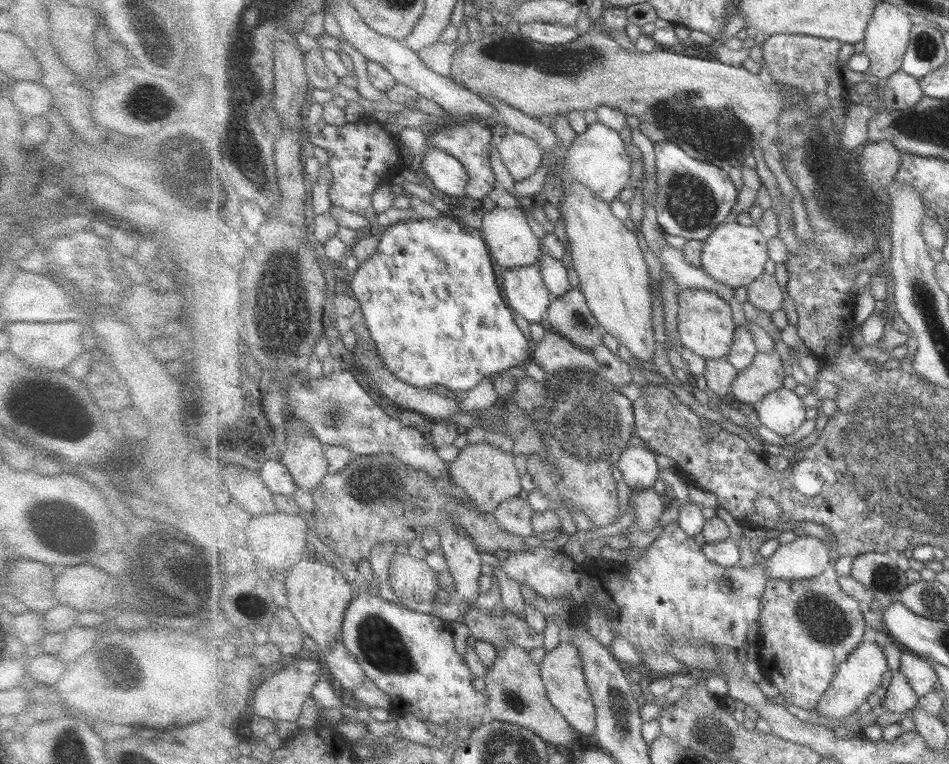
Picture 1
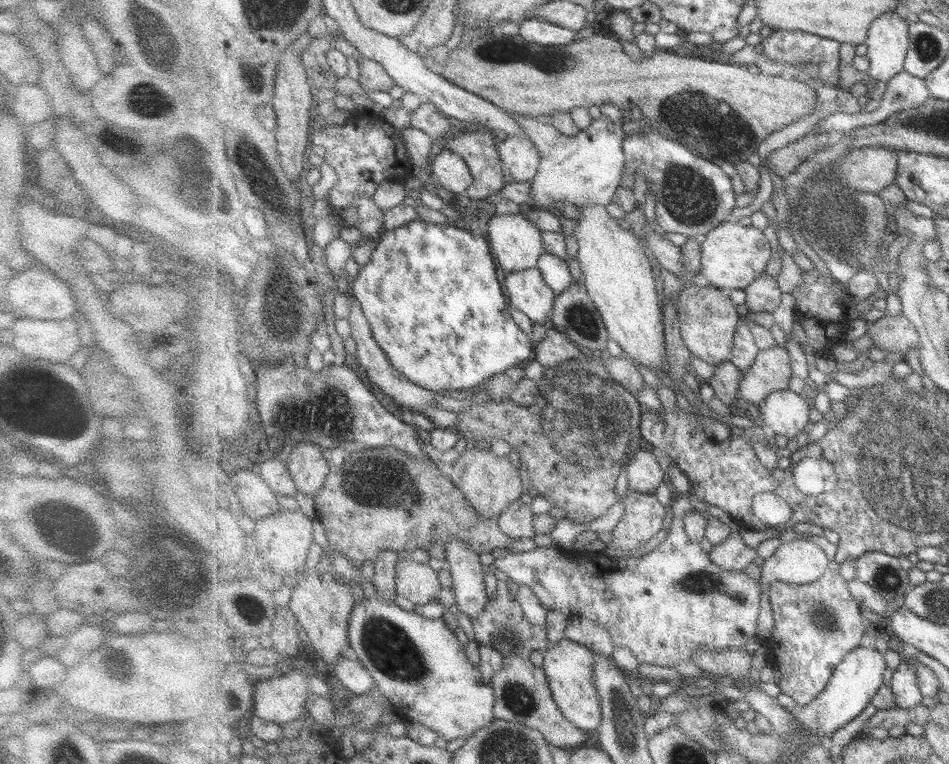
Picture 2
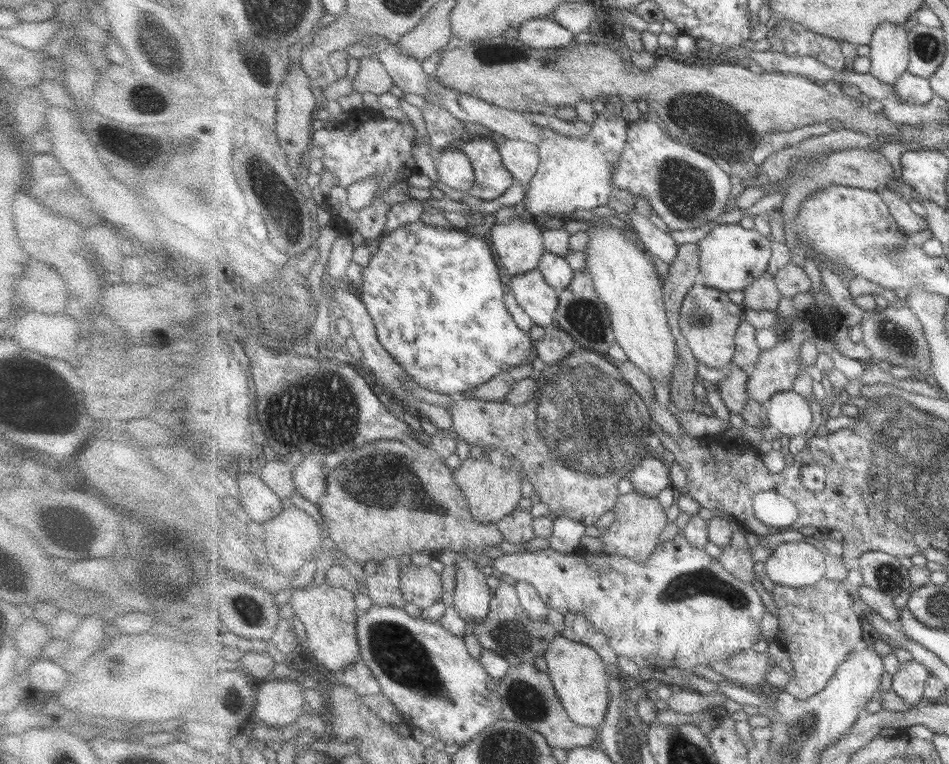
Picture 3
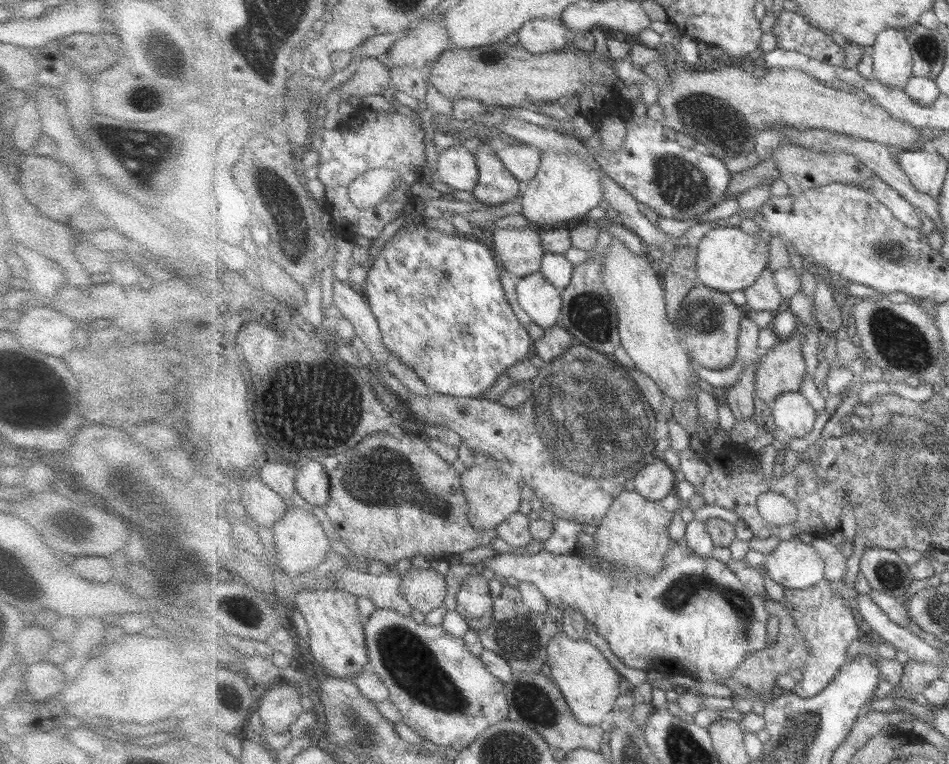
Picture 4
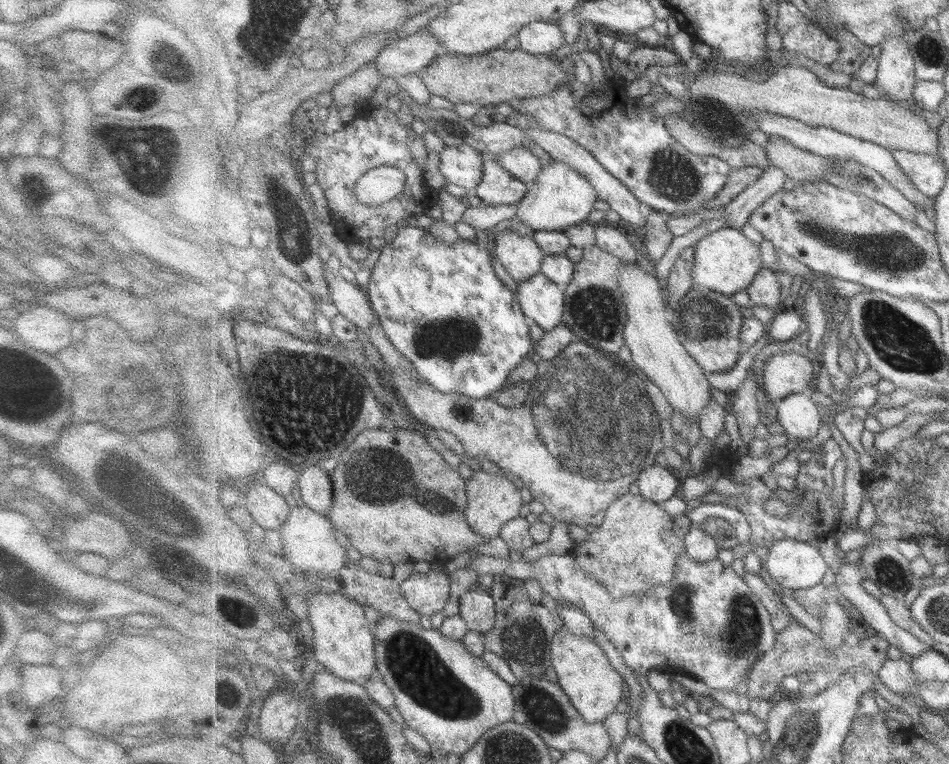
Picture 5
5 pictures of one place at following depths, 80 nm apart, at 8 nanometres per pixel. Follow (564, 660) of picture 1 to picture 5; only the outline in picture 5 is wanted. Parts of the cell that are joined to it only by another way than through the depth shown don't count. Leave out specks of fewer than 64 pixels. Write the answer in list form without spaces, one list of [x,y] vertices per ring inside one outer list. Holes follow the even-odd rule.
[[[559,629],[551,643],[552,668],[559,686],[578,708],[585,722],[603,723],[623,699],[623,677],[610,663],[606,651],[592,636],[573,634],[569,629]]]

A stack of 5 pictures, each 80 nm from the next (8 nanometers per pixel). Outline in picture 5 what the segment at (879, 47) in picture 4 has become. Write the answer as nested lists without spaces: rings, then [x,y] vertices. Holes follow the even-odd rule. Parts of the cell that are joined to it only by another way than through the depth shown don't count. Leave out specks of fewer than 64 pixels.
[[[889,37],[880,48],[877,90],[899,105],[911,105],[918,76],[910,43],[902,37]]]

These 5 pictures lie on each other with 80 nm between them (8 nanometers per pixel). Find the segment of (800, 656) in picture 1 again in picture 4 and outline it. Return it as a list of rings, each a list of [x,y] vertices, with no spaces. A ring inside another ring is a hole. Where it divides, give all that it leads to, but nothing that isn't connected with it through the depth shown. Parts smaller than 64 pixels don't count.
[[[824,579],[818,585],[803,590],[785,589],[784,595],[785,606],[794,616],[795,624],[804,634],[810,648],[810,656],[802,672],[803,678],[795,683],[791,692],[801,698],[811,698],[830,685],[841,666],[847,662],[849,646],[863,637],[857,626],[857,618],[853,616],[853,610],[847,606],[845,599],[831,589],[828,580]]]

